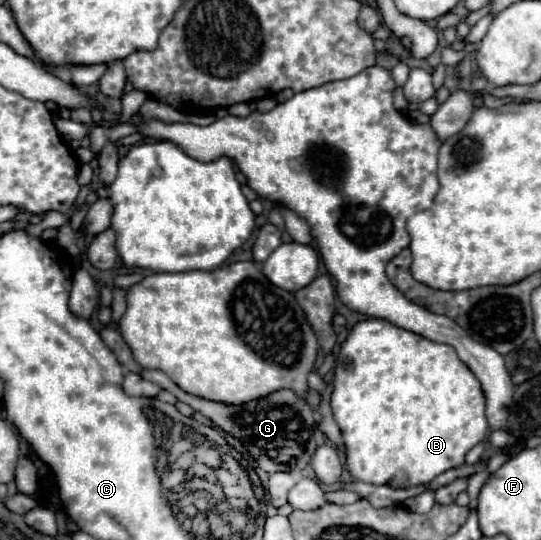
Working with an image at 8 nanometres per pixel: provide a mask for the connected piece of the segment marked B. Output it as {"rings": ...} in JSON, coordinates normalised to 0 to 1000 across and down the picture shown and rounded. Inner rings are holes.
{"rings":[[[682,589],[682,593],[667,593],[652,604],[652,611],[645,615],[641,630],[630,637],[630,652],[623,659],[623,678],[619,678],[619,704],[616,704],[616,730],[612,730],[612,759],[616,759],[616,774],[630,793],[630,807],[634,819],[641,826],[641,863],[652,885],[667,889],[667,893],[682,893],[682,896],[715,896],[723,904],[763,904],[774,896],[793,896],[804,881],[819,878],[823,870],[834,870],[841,863],[852,863],[860,856],[863,837],[896,815],[900,807],[900,774],[896,774],[896,730],[893,719],[885,711],[885,704],[874,696],[874,689],[845,663],[841,644],[834,644],[830,637],[811,637],[811,633],[797,633],[767,615],[734,607],[726,600],[719,600],[715,593],[701,593],[701,589]]]}

